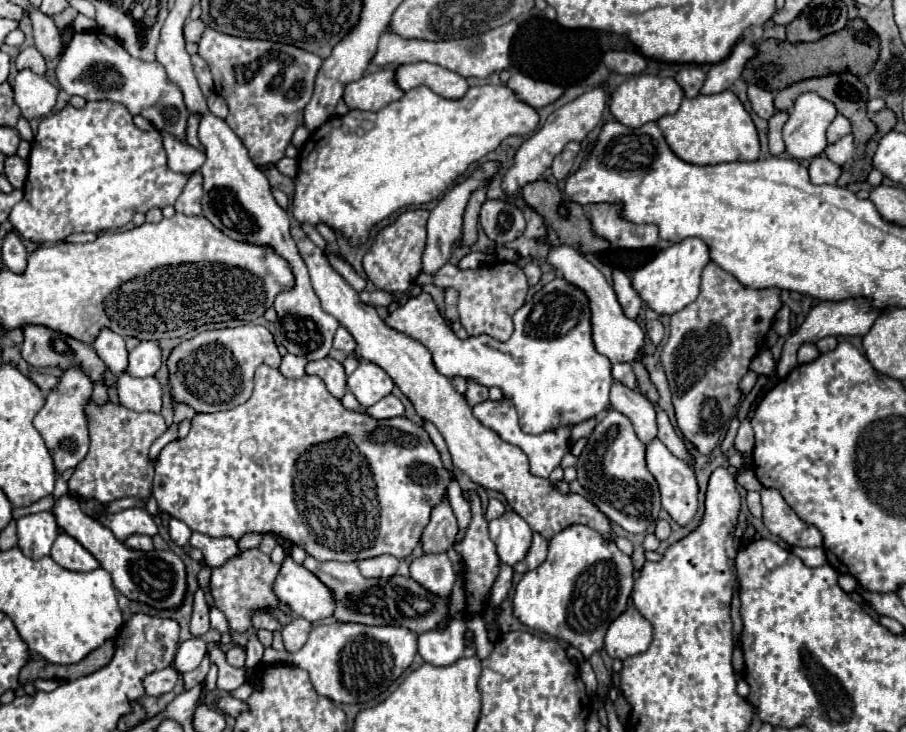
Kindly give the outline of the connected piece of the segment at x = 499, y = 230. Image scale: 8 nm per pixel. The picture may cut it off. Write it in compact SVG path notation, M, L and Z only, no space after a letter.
M487 200L479 214L483 232L497 244L507 244L519 238L525 230L525 218L519 208L507 200Z

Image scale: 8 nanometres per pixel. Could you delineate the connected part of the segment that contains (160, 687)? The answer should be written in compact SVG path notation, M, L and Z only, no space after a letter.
M163 668L163 670L157 670L153 674L147 674L143 678L143 688L145 688L147 696L159 698L159 696L171 692L175 682L177 682L177 672L173 668Z

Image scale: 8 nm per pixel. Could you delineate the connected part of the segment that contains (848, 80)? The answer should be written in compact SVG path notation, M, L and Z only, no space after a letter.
M841 72L841 74L829 74L829 76L823 76L823 78L809 78L809 80L801 80L801 82L795 82L791 84L789 88L783 88L777 96L775 96L775 108L777 110L789 110L795 102L795 98L799 94L805 94L805 92L817 92L819 96L823 96L825 100L833 102L837 106L837 112L843 114L851 126L853 126L853 138L855 138L855 144L857 146L863 146L873 134L875 134L875 124L867 118L867 86L851 72Z

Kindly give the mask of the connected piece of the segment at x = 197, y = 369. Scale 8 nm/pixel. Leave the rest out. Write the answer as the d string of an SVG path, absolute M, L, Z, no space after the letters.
M245 324L235 328L220 330L207 330L197 334L191 340L183 340L169 356L169 382L171 382L171 394L175 402L189 404L195 412L219 412L219 410L231 410L243 402L249 400L253 392L253 374L259 364L267 364L271 368L279 368L281 354L273 342L273 334L259 324Z

